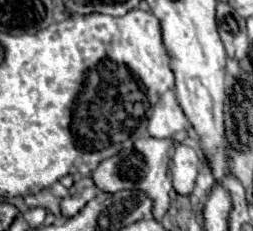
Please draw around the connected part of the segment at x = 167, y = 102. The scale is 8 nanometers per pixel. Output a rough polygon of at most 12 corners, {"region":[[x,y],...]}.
{"region":[[167,91],[149,117],[147,133],[167,139],[185,127],[187,119]]}

